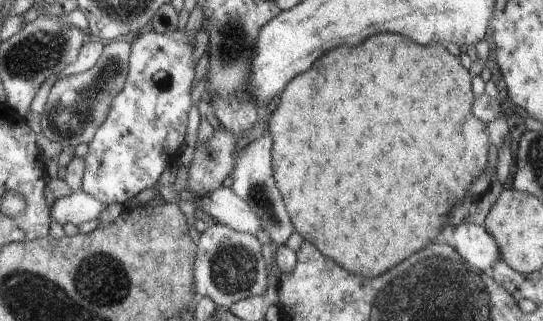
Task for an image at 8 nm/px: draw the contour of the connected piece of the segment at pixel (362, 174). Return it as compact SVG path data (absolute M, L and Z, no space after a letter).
M381 33L377 37L369 37L369 41L363 41L357 47L337 47L325 53L325 57L321 57L321 61L313 65L313 69L309 69L305 75L301 73L301 77L295 77L285 87L277 109L269 114L269 133L273 139L277 137L277 149L272 146L276 186L285 197L285 206L288 207L289 216L296 226L297 233L304 241L313 243L324 257L332 258L350 273L367 278L385 274L415 251L427 247L437 237L437 231L441 231L441 227L447 223L453 207L469 193L471 183L481 176L487 163L489 135L485 125L471 113L473 99L475 95L471 89L469 71L461 65L459 57L451 55L441 43L417 45L403 35Z

